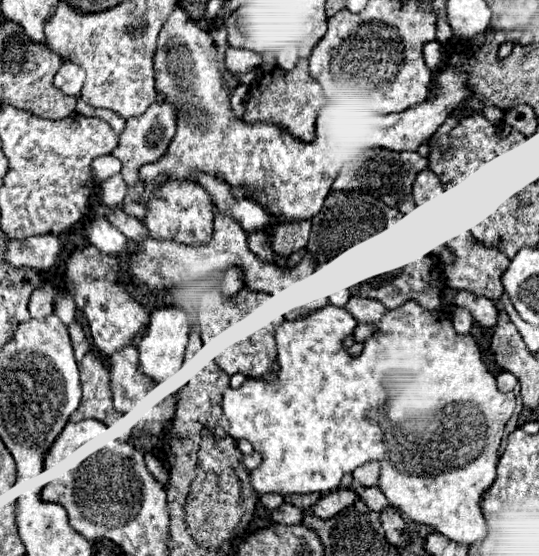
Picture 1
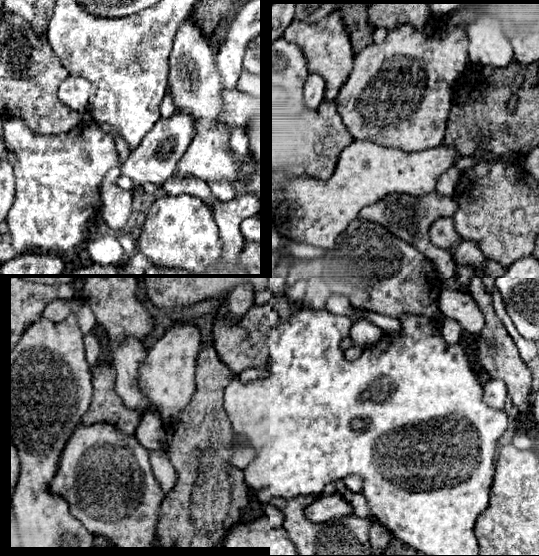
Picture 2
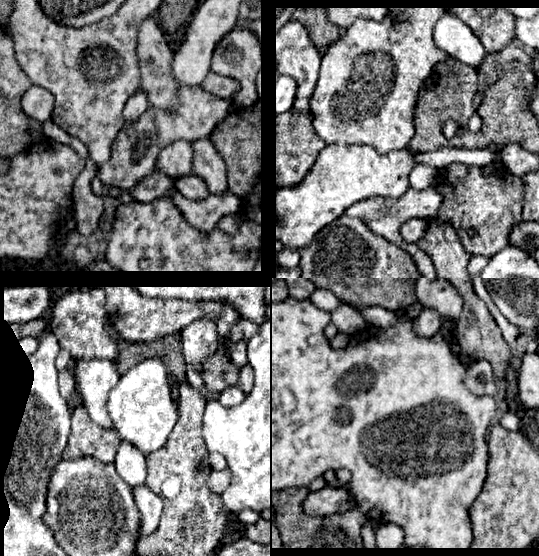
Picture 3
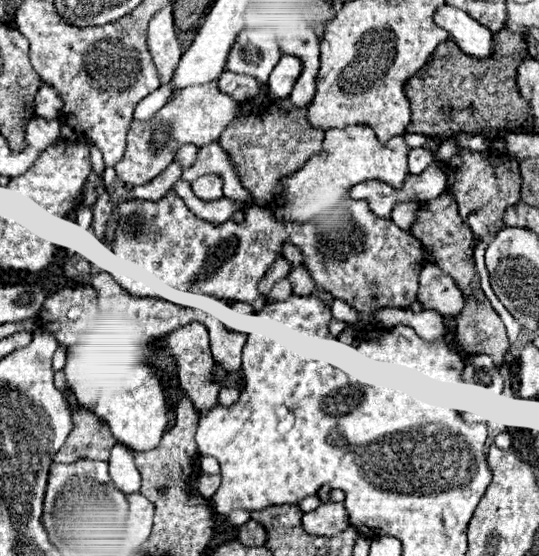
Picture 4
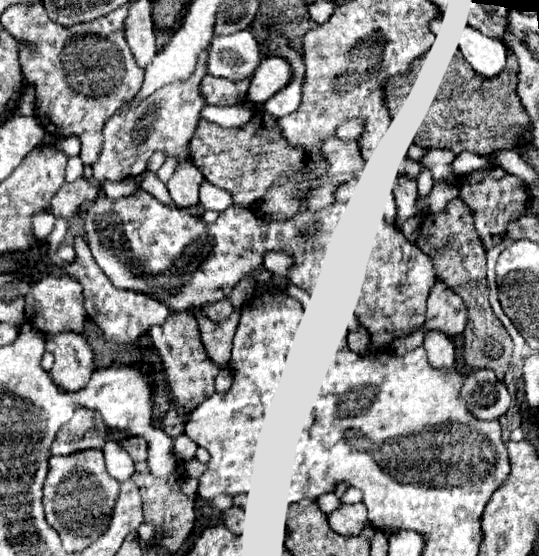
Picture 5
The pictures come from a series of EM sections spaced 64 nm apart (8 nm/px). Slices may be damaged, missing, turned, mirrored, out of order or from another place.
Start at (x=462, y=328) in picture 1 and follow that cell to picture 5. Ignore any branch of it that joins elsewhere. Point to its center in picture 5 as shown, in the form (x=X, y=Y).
(x=440, y=350)

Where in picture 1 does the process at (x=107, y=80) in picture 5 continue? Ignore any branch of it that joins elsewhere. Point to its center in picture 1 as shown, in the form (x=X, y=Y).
(x=118, y=47)

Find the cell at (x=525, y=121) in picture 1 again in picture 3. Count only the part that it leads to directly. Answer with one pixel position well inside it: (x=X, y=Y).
(x=518, y=162)

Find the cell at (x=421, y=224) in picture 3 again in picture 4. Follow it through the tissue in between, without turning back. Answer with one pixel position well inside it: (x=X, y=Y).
(x=404, y=215)

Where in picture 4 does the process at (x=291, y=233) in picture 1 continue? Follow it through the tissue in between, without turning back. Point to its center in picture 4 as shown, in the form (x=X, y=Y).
(x=280, y=268)

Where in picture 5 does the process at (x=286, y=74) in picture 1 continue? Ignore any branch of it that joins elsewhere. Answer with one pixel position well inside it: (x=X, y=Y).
(x=246, y=161)

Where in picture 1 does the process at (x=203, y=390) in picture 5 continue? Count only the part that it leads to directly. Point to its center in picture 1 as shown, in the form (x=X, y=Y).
(x=233, y=281)

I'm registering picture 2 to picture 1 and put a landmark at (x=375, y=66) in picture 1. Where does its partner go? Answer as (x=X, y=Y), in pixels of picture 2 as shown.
(x=396, y=103)

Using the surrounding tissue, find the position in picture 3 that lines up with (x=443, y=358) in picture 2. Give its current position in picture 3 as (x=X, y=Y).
(x=425, y=344)

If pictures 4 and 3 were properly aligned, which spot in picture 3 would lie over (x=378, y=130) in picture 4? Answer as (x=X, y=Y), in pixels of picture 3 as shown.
(x=379, y=148)

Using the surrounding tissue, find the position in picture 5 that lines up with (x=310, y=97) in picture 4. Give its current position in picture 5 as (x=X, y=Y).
(x=288, y=103)

